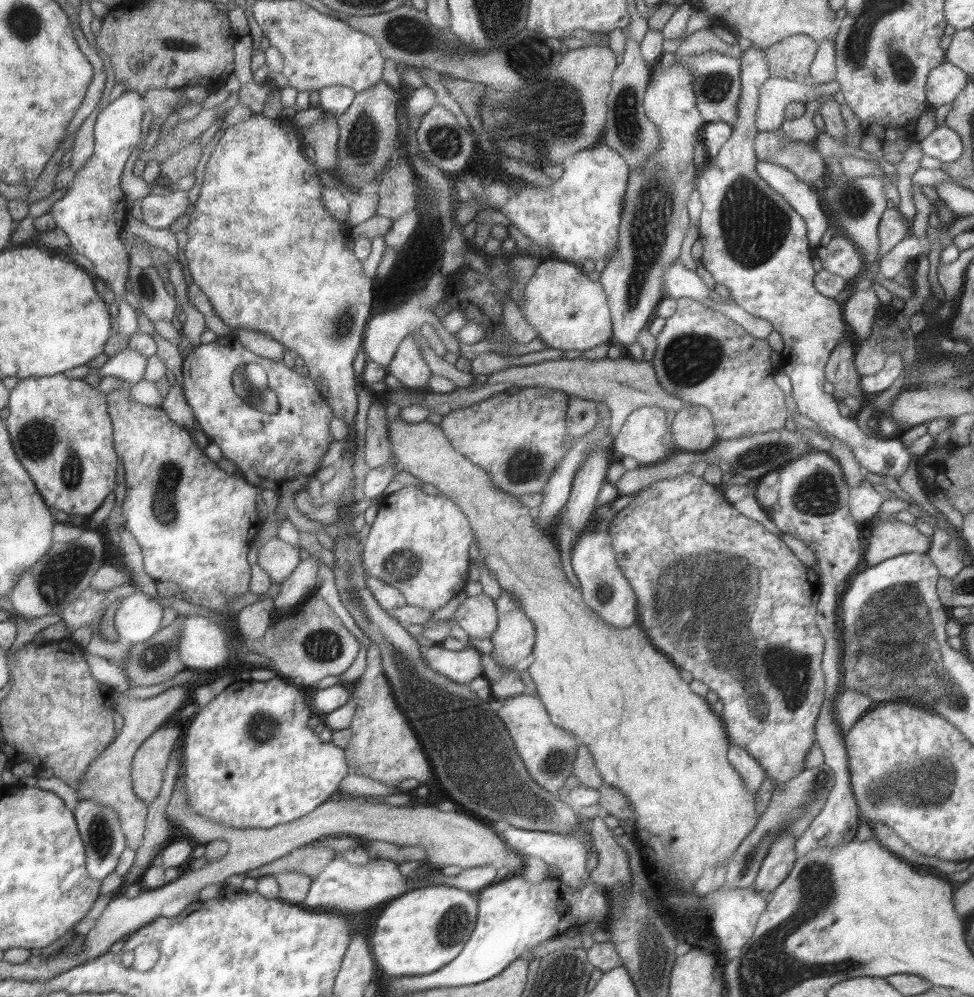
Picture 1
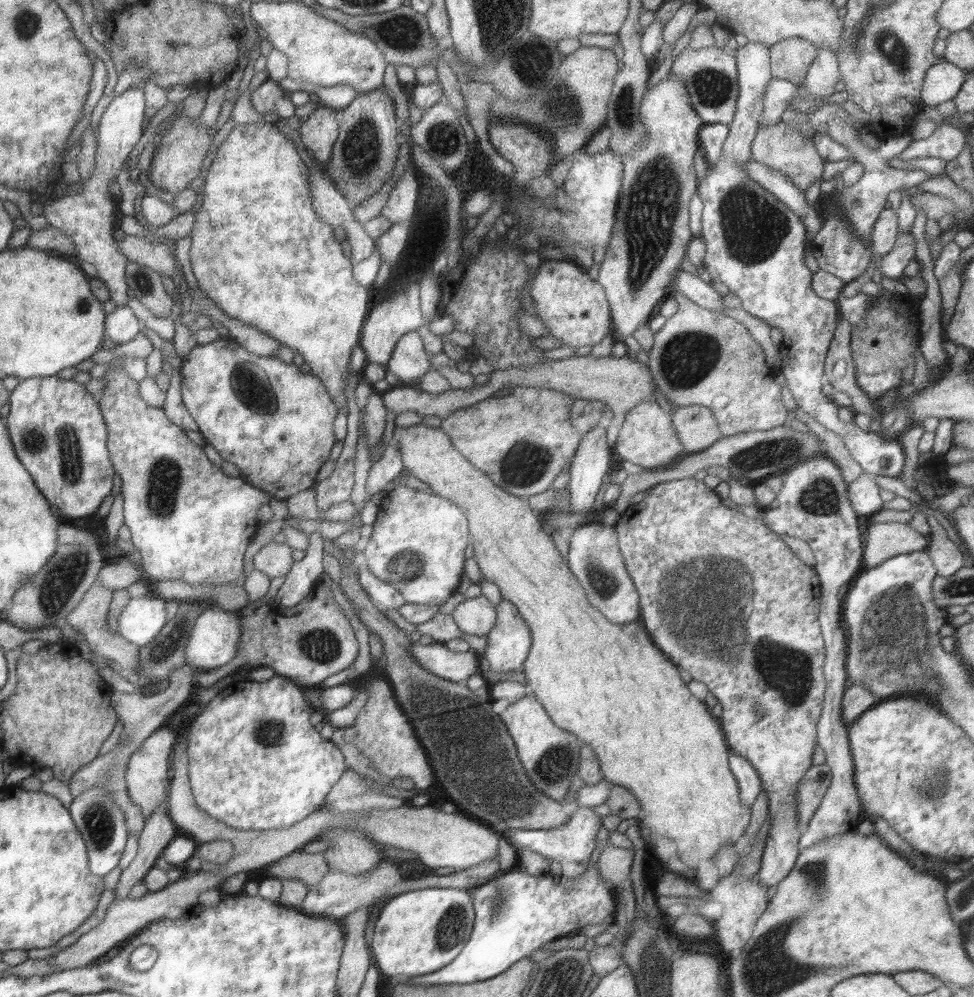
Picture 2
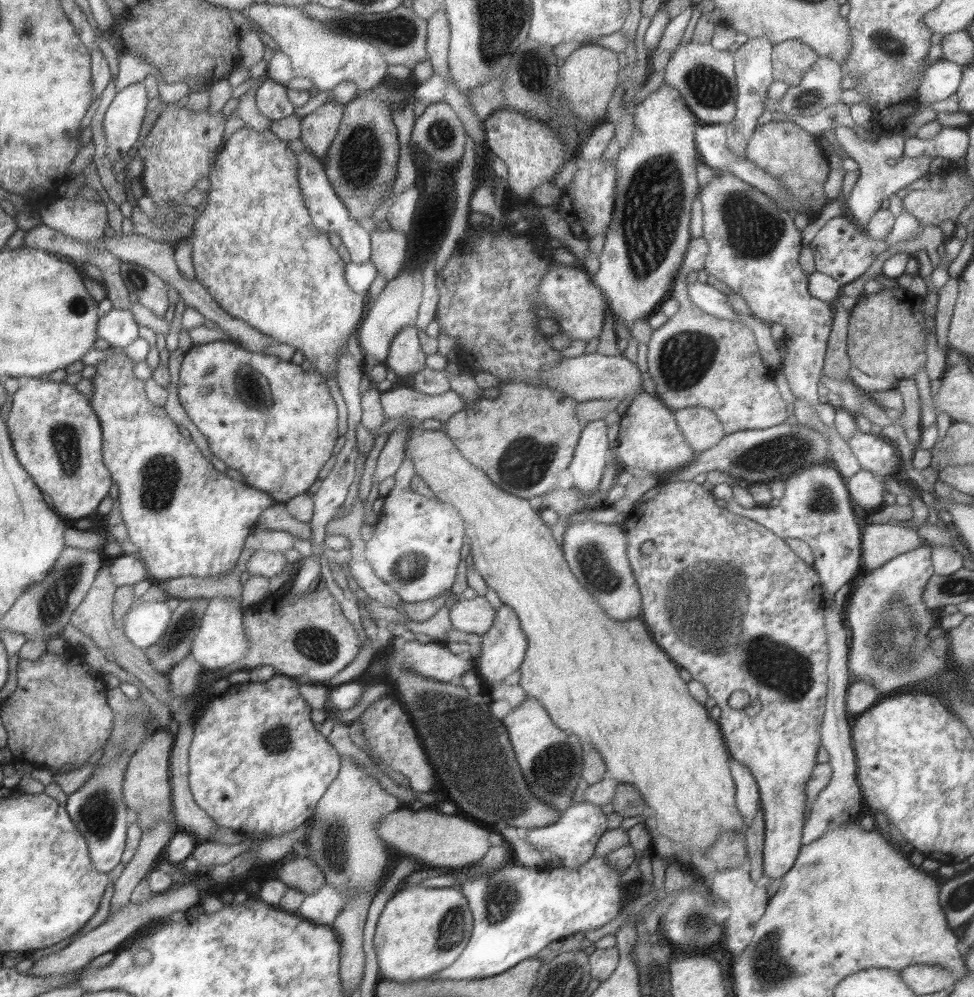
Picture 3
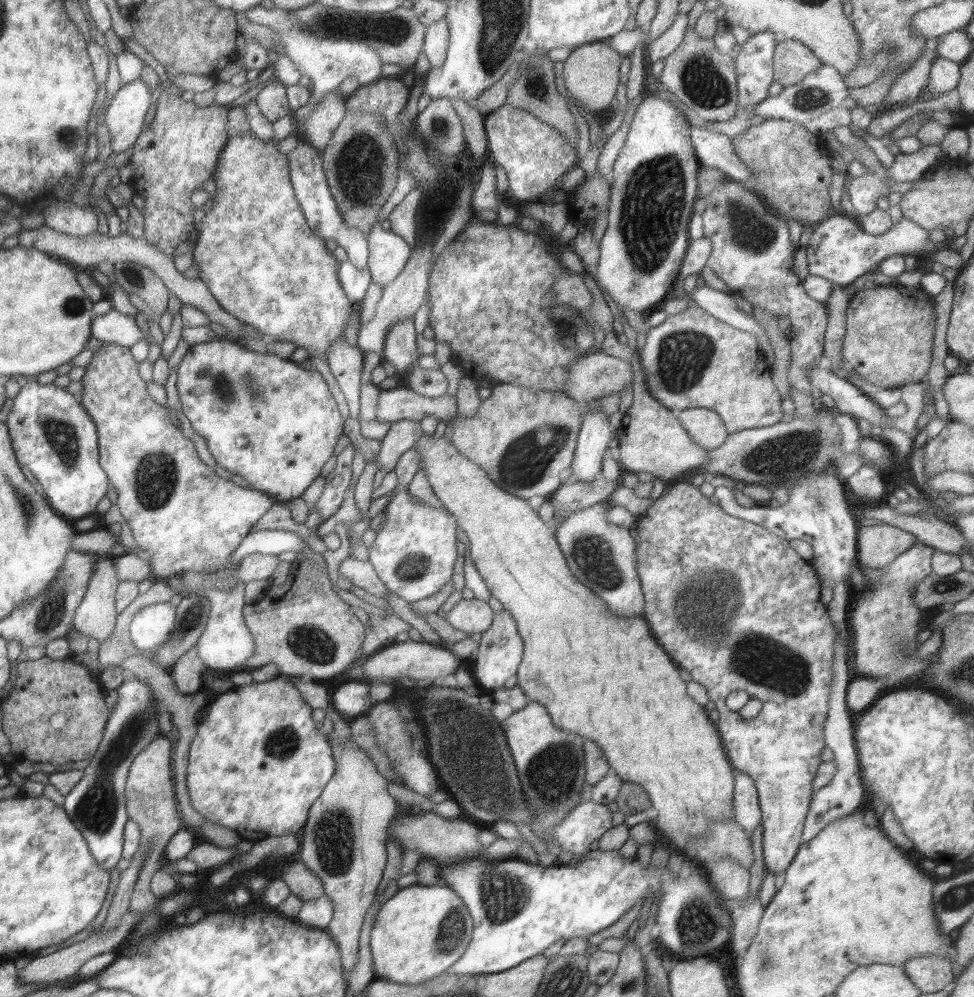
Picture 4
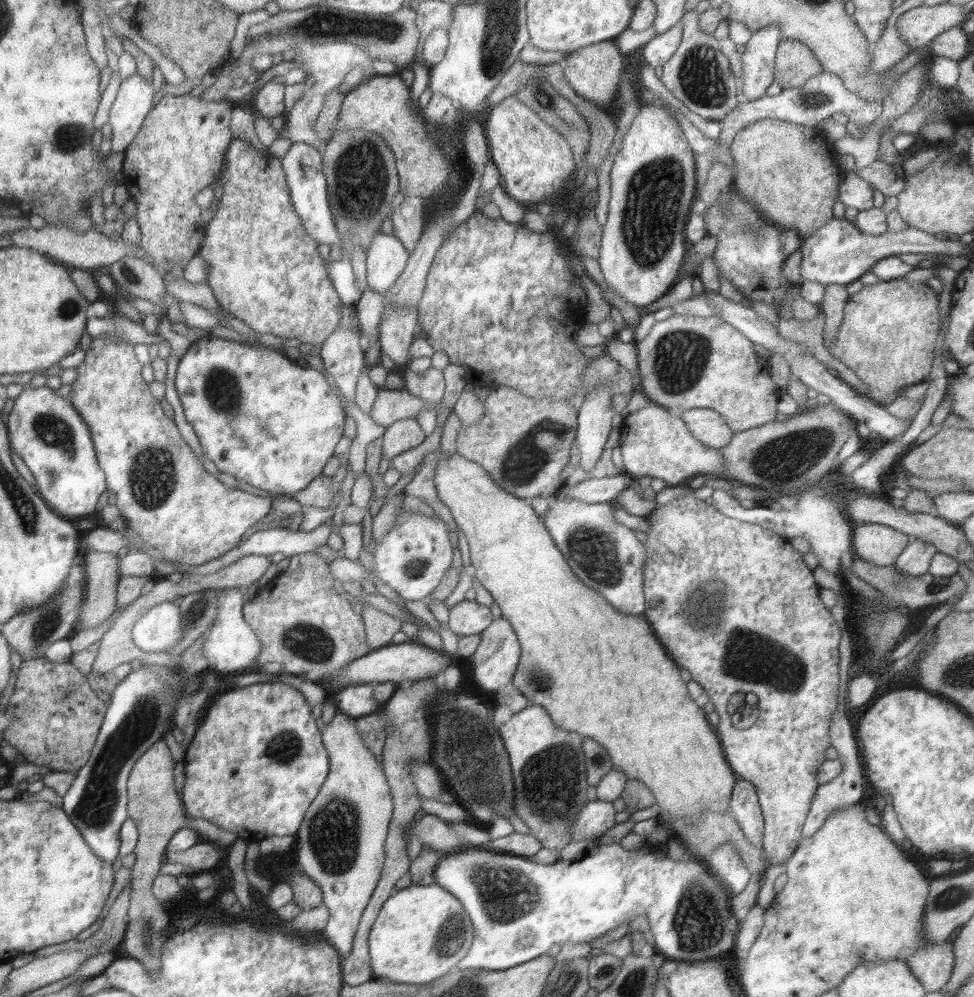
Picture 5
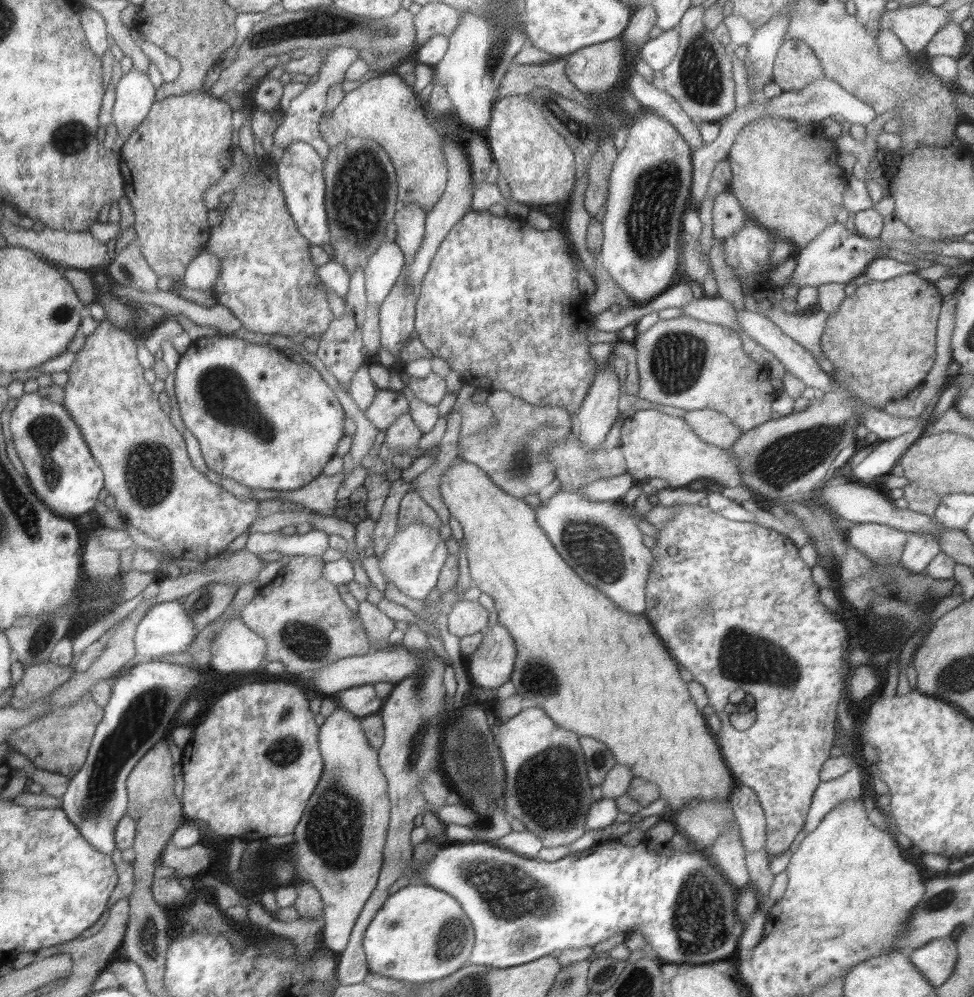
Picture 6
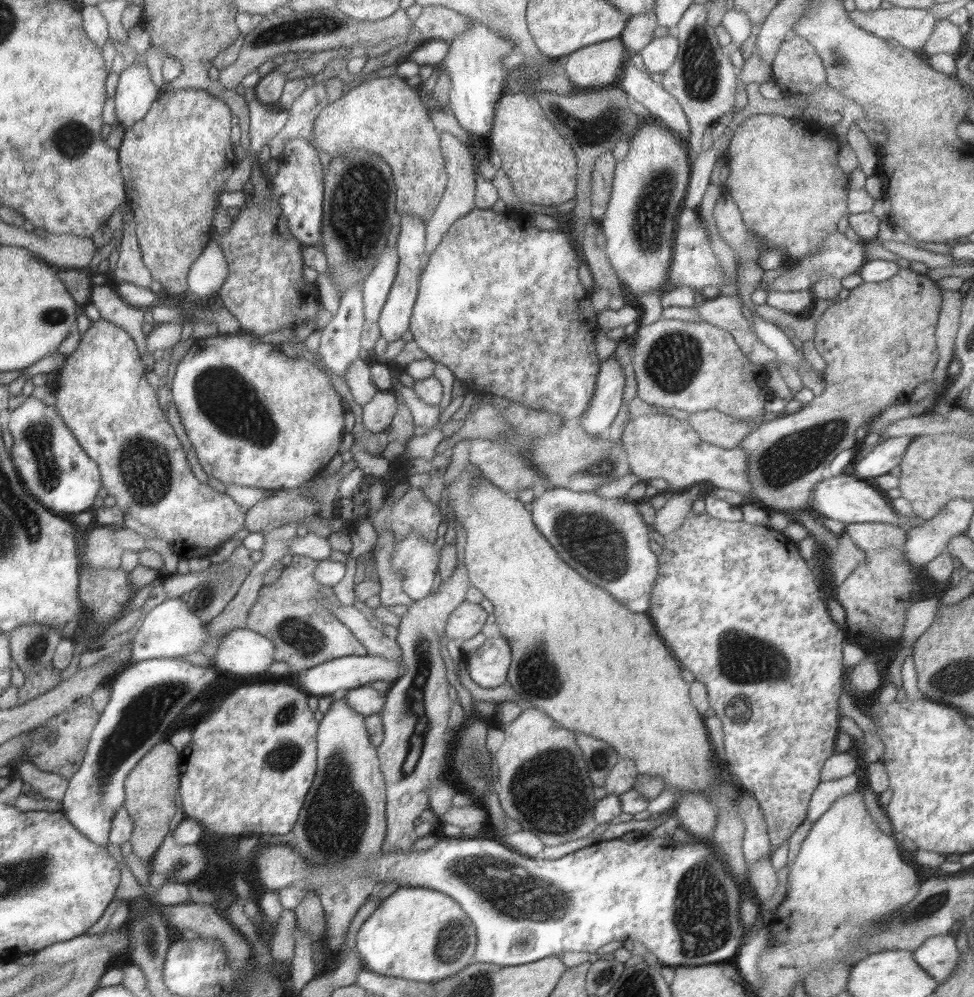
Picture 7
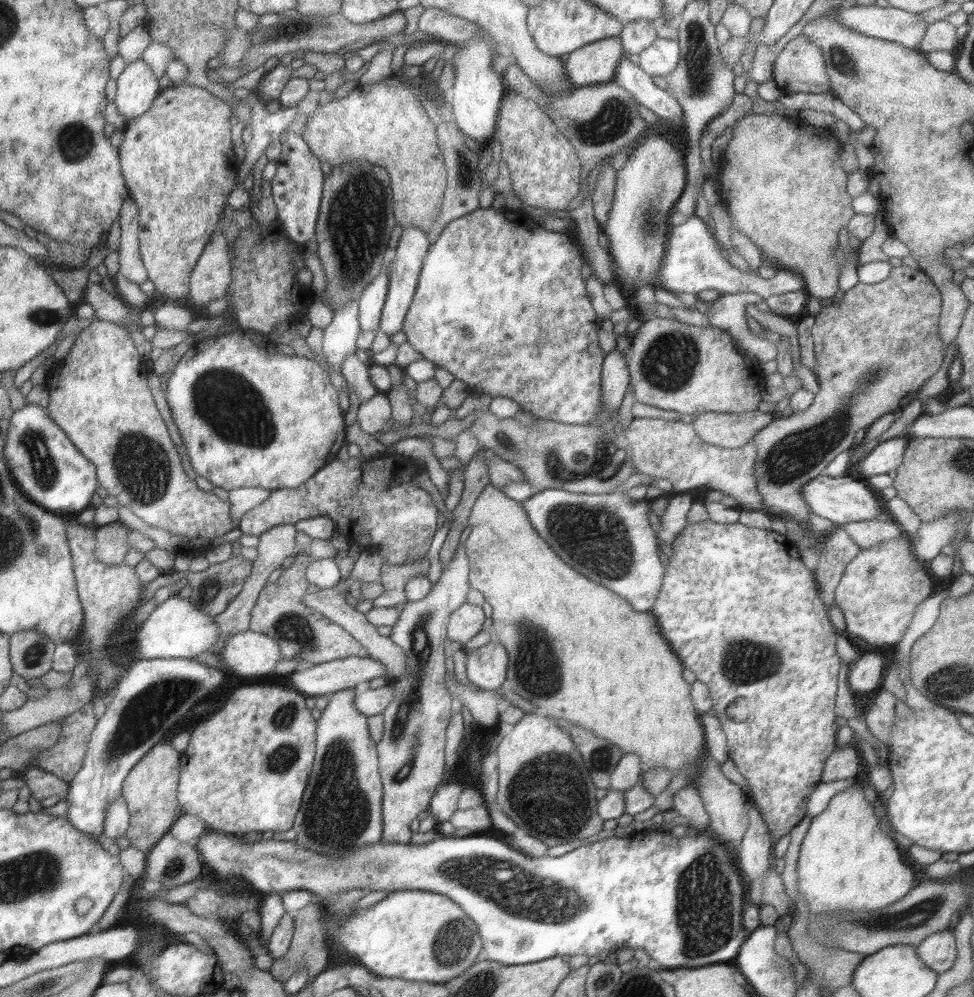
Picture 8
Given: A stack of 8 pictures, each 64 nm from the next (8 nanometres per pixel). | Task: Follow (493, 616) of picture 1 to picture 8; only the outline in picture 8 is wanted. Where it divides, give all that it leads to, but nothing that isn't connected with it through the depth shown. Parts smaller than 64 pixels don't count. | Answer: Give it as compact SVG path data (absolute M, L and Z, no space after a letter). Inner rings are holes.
M464 603L449 618L447 626L448 641L455 646L465 647L480 631L486 620L482 606Z

